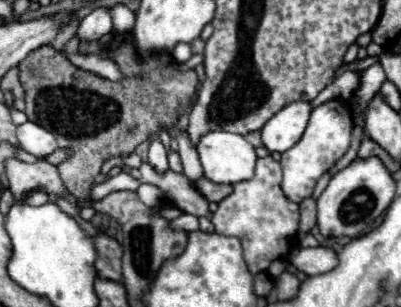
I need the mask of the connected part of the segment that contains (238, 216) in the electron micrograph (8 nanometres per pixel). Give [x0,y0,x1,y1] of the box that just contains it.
[212,156,298,276]

